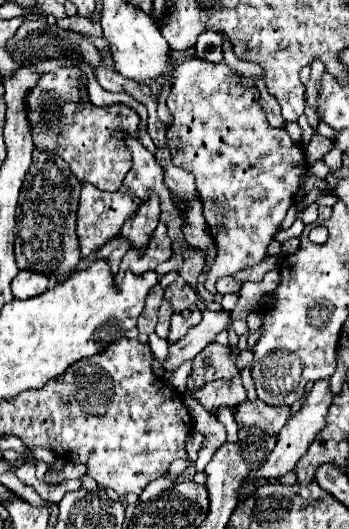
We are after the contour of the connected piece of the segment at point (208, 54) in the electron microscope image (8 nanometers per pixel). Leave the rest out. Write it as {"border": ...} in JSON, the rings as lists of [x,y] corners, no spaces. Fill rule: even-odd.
{"border":[[[201,32],[195,44],[195,56],[209,62],[221,62],[223,60],[221,36],[217,36],[215,32]]]}

